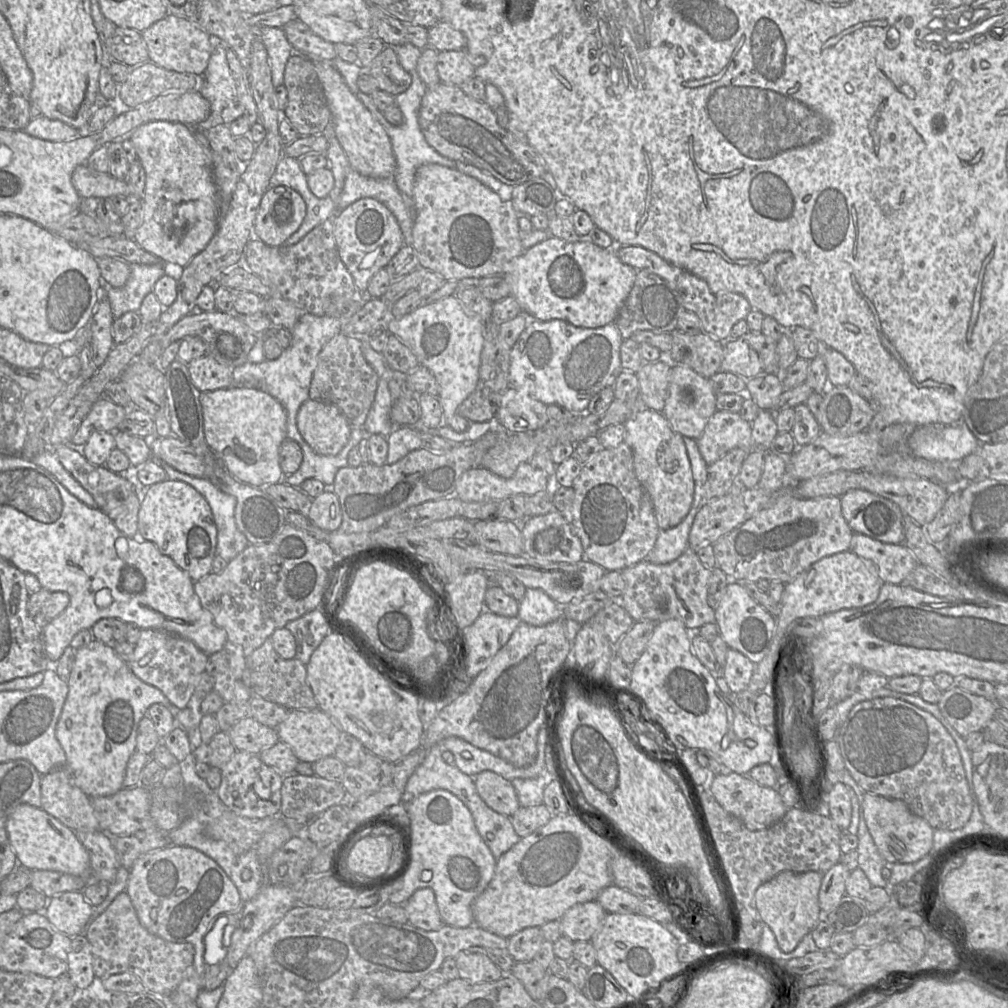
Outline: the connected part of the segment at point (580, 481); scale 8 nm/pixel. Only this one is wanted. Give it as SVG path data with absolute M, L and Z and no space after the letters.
M624 442L615 448L604 448L582 465L572 488L575 498L567 513L562 513L573 533L581 540L586 559L606 571L623 569L645 560L653 549L660 528L657 524L652 502L637 479L633 465L632 449Z

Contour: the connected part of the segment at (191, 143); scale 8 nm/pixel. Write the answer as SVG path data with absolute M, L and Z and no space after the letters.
M155 120L129 133L146 174L143 222L133 239L142 249L159 257L164 263L185 267L206 248L219 226L219 196L212 173L211 152L196 139L193 129L182 123Z

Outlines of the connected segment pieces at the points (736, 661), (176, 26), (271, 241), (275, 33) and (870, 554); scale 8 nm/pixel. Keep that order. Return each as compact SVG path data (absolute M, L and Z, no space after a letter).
M729 648L726 653L723 677L732 695L747 689L754 672L754 663L741 652Z
M168 14L141 34L148 48L149 61L167 70L201 77L204 75L215 40L202 28L184 18Z
M269 187L261 198L253 236L268 246L280 246L295 233L306 215L301 195L290 187Z
M262 27L257 37L263 42L271 68L272 84L276 88L284 83L284 71L289 58L295 52L282 28Z
M853 532L850 550L873 562L882 583L900 585L918 565L904 544L883 543L859 533Z

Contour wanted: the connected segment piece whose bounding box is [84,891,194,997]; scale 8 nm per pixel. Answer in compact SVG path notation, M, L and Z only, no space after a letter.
M128 894L116 895L110 905L91 920L84 932L91 945L94 975L100 979L113 974L134 974L145 990L159 997L168 997L175 991L186 975L194 957L190 943L174 943L151 934L145 929L136 914Z

